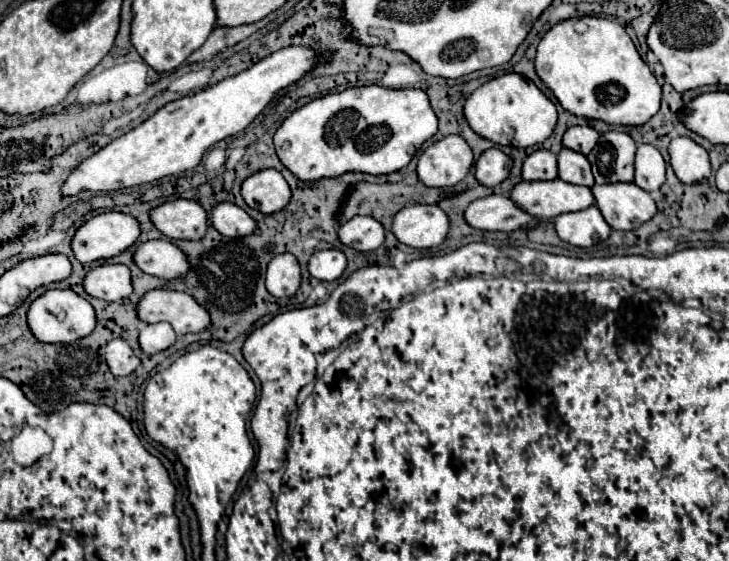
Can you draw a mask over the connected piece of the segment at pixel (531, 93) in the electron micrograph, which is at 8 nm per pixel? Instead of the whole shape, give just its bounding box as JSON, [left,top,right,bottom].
[465,73,557,147]

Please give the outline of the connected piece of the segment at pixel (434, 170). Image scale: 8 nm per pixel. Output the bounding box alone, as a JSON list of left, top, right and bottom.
[417,135,471,187]

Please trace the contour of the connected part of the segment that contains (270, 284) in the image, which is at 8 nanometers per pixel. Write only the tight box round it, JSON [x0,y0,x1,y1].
[267,255,301,297]

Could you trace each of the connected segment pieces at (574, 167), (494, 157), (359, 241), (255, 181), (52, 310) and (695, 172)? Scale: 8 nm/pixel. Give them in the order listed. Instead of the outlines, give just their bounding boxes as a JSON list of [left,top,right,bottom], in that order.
[[557,149,593,187],[475,149,513,187],[339,217,385,251],[241,169,291,213],[27,289,97,343],[669,137,711,183]]

